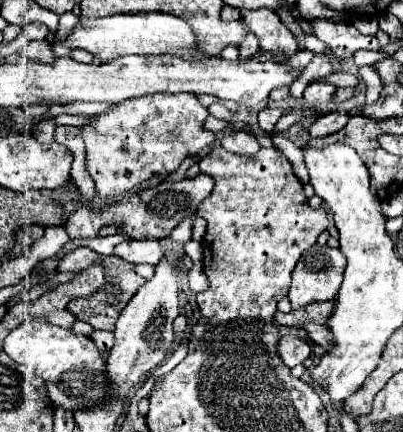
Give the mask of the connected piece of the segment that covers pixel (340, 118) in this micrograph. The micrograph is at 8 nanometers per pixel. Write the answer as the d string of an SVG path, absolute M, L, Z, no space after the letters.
M331 111L331 113L319 117L309 127L309 135L311 137L327 137L327 135L343 129L347 125L347 121L349 121L349 111Z

